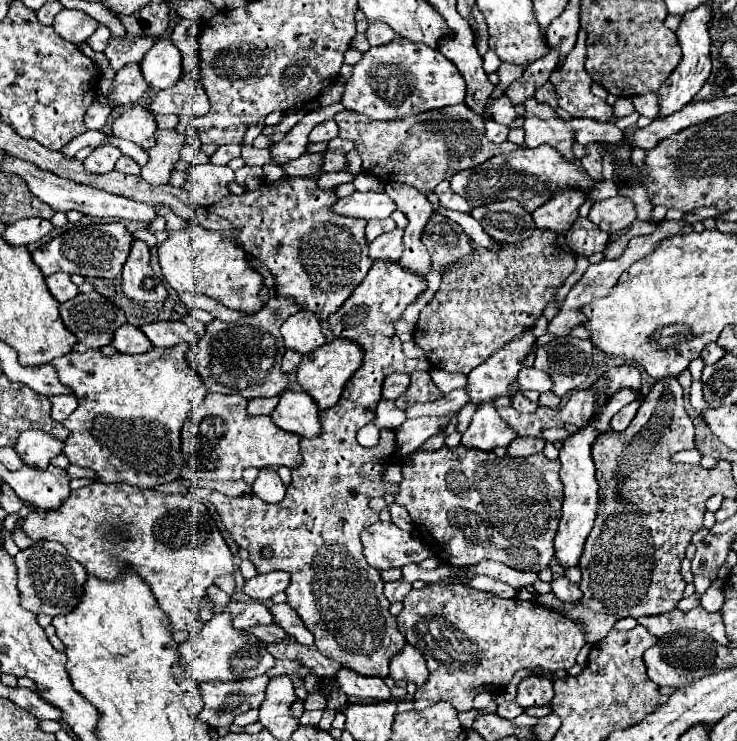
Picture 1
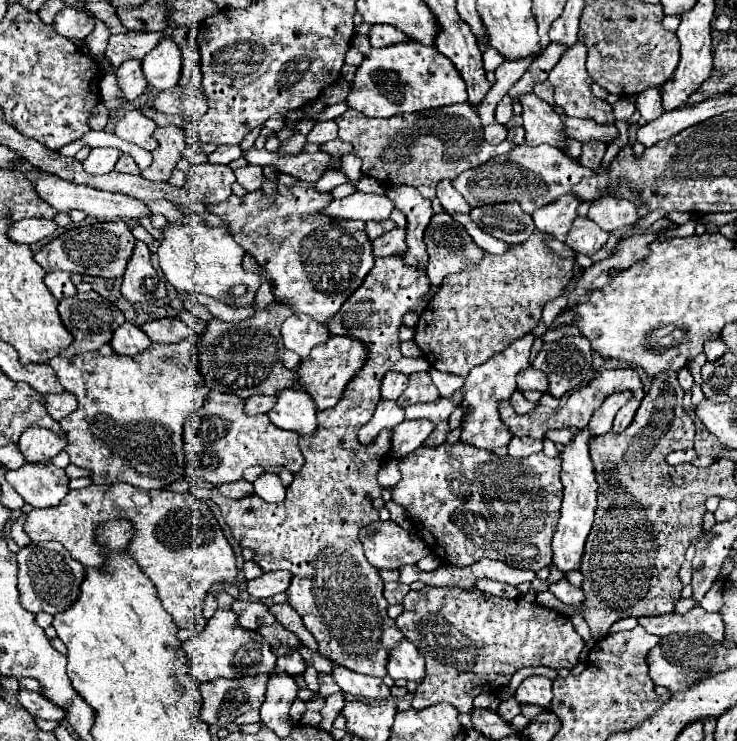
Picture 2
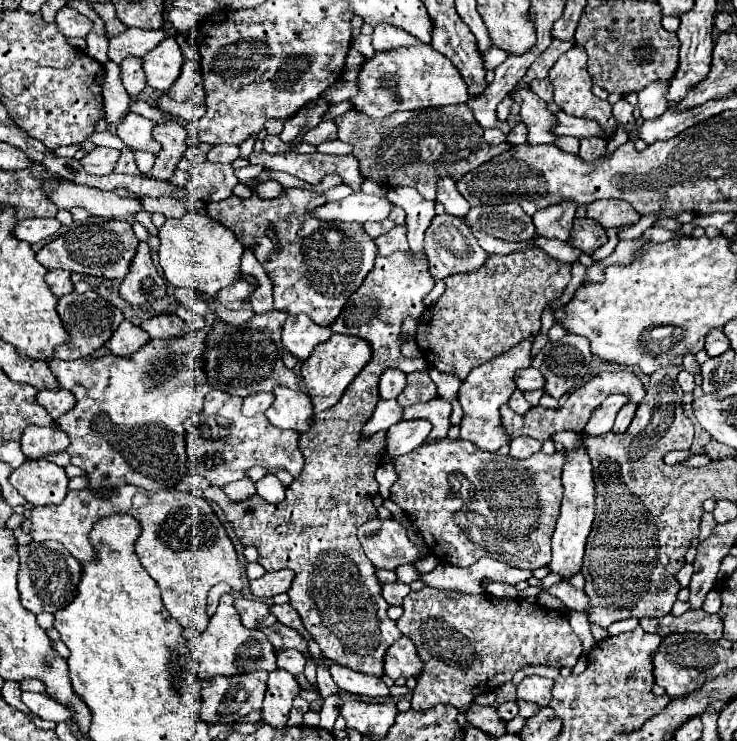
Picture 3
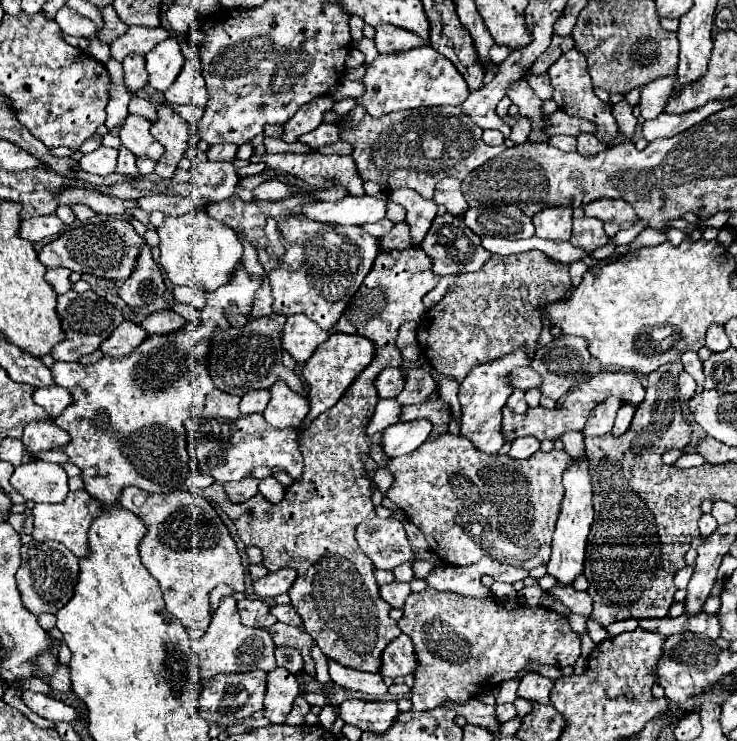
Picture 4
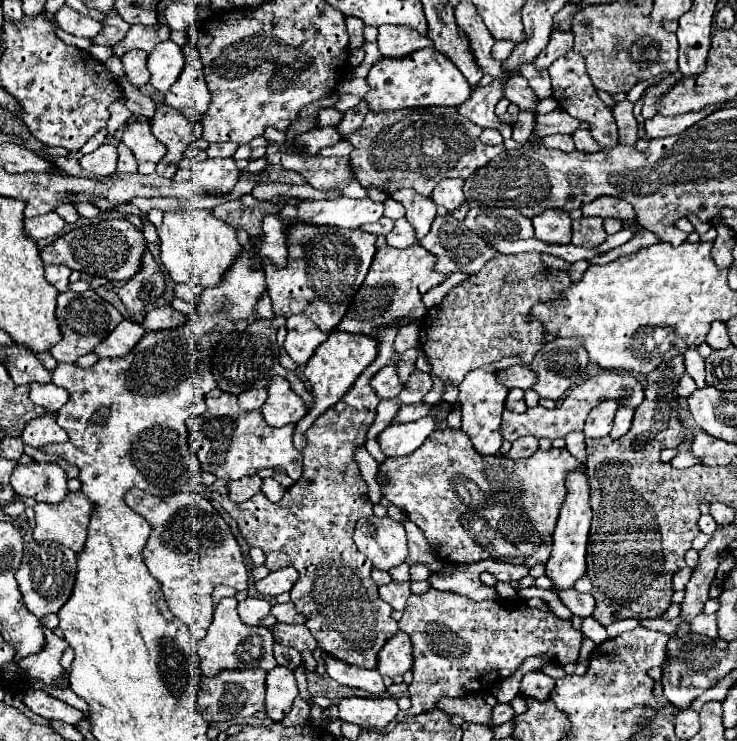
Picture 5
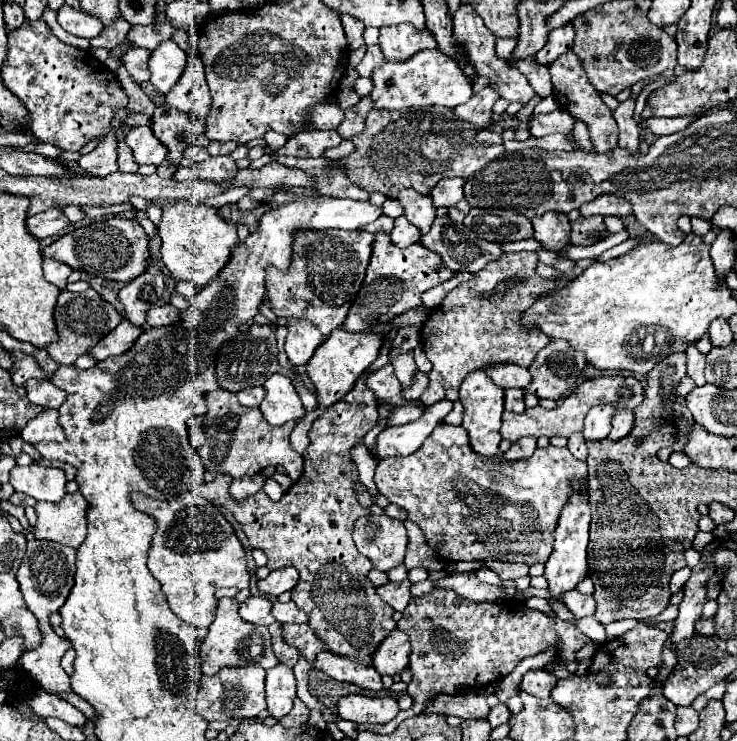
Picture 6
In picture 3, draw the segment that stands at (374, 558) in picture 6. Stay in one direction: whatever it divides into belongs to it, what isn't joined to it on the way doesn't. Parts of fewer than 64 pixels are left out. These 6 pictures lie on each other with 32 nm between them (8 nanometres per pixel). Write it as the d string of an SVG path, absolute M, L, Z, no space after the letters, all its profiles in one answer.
M394 518L364 522L358 528L358 540L376 568L394 570L400 564L414 564L422 556L422 550L408 540L406 528Z

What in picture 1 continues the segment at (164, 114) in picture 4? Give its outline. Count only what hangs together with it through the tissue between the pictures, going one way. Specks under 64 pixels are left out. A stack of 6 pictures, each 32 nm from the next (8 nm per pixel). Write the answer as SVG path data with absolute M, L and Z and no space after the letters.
M174 128L158 130L156 134L156 146L148 150L150 162L142 168L142 178L150 184L166 184L170 178L170 172L174 170L174 164L180 158L180 150L184 146L184 134L180 134Z

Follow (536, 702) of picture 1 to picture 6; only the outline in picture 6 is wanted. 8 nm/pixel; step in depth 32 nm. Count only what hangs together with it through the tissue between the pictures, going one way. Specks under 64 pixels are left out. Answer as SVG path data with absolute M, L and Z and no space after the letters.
M536 668L536 670L528 670L524 674L520 688L536 698L548 698L552 688L556 686L556 682L558 682L558 678L552 672L548 672L546 668Z

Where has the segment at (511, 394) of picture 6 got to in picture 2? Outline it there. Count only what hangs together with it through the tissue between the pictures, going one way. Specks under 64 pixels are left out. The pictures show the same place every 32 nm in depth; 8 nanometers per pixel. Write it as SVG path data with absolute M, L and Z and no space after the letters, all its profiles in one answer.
M516 390L516 392L510 396L510 404L512 404L512 408L514 408L518 414L526 414L526 412L530 412L530 410L534 408L534 404L528 402L528 400L522 396L520 390Z

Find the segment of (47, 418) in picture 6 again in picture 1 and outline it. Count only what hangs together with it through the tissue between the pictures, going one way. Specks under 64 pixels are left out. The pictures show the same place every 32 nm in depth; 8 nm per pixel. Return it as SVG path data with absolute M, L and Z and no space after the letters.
M26 430L16 440L16 452L28 466L46 468L54 456L58 456L64 448L64 442L56 436L48 436L44 430Z

